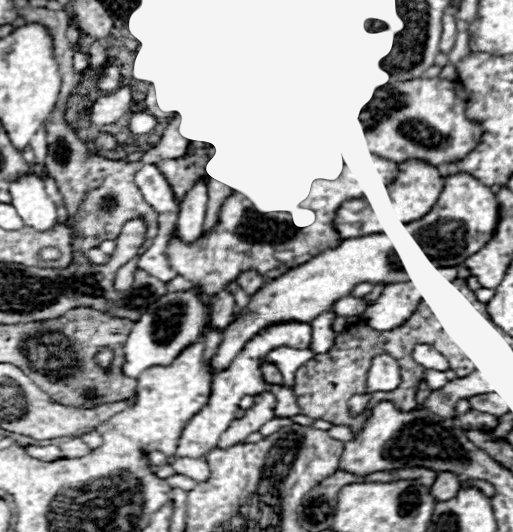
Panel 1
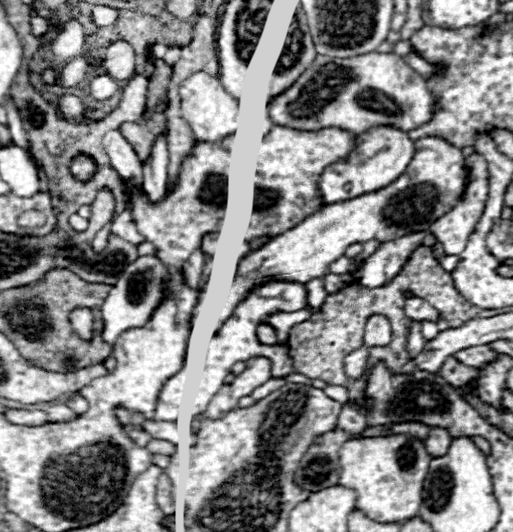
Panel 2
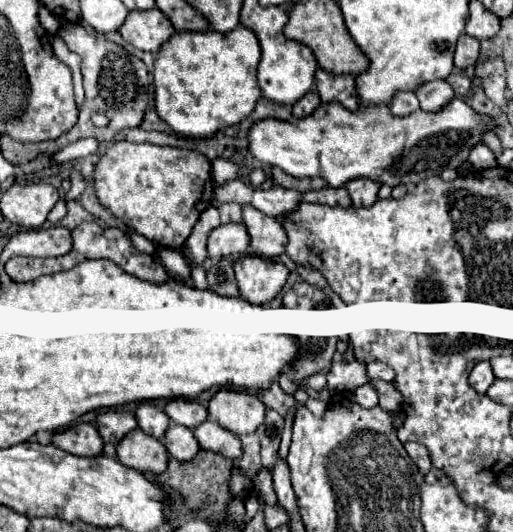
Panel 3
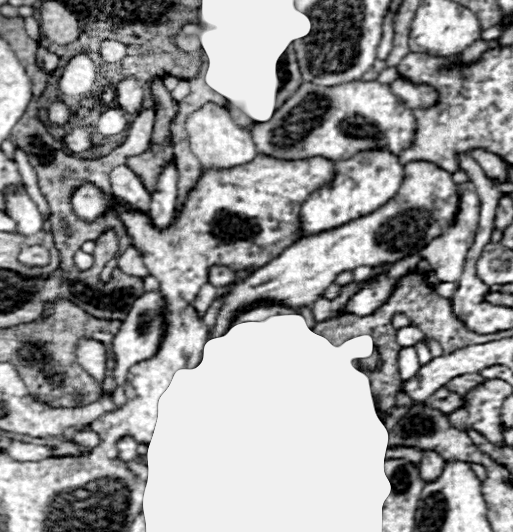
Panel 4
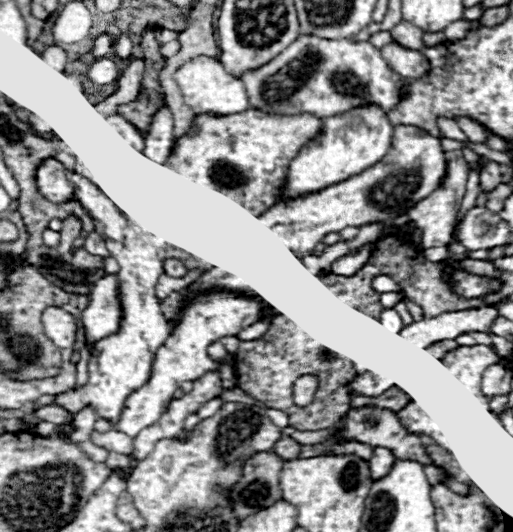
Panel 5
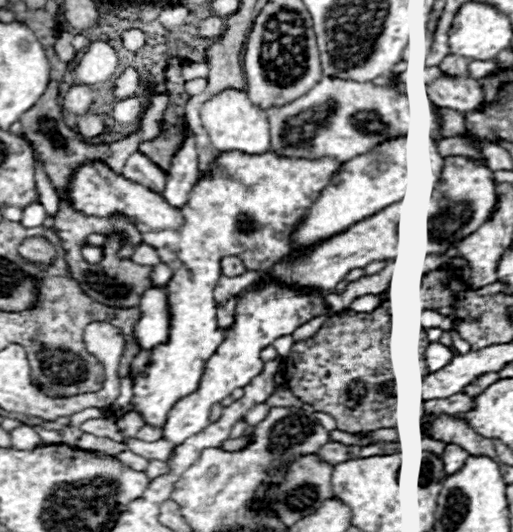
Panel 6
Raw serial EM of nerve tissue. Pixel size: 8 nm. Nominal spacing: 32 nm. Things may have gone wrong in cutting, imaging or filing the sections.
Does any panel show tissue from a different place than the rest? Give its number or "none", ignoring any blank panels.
3

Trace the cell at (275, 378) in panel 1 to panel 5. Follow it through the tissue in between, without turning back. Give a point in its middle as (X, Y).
(217, 351)

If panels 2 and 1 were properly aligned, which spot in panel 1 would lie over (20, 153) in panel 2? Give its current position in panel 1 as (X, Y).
(40, 190)

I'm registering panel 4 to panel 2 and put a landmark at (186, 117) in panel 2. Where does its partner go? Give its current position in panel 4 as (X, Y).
(195, 152)

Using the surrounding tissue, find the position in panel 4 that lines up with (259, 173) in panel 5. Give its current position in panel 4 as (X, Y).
(265, 223)

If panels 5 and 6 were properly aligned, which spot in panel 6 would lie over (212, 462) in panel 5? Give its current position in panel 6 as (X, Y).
(260, 467)

